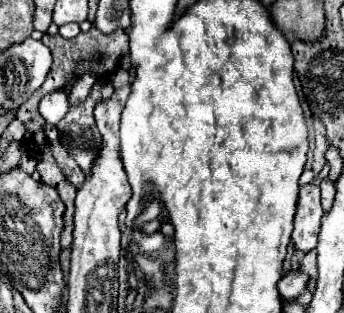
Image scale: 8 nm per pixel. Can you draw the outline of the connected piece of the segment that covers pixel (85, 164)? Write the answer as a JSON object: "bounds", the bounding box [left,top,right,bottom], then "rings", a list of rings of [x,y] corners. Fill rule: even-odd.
{"bounds":[56,80,114,176],"rings":[[[96,80],[86,100],[70,106],[66,116],[56,124],[60,144],[78,162],[82,172],[88,176],[90,168],[100,150],[100,132],[94,122],[94,106],[114,92],[112,80]]]}

